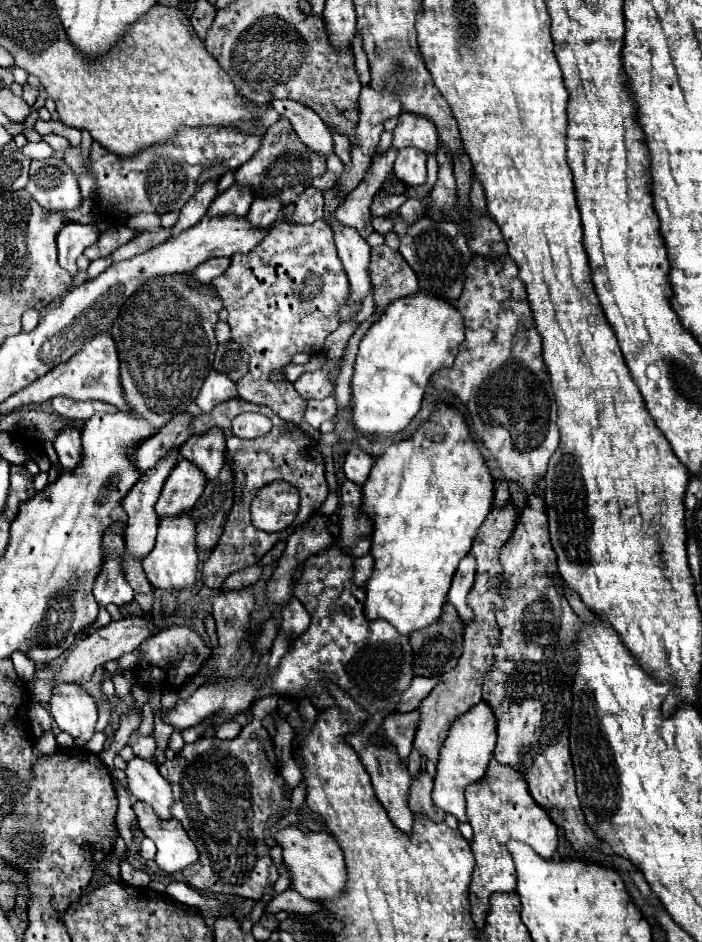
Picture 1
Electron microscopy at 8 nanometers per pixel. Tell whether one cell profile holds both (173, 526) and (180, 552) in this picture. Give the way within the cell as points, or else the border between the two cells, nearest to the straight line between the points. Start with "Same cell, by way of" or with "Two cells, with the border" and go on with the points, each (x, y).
Same cell, by way of (179, 551)

